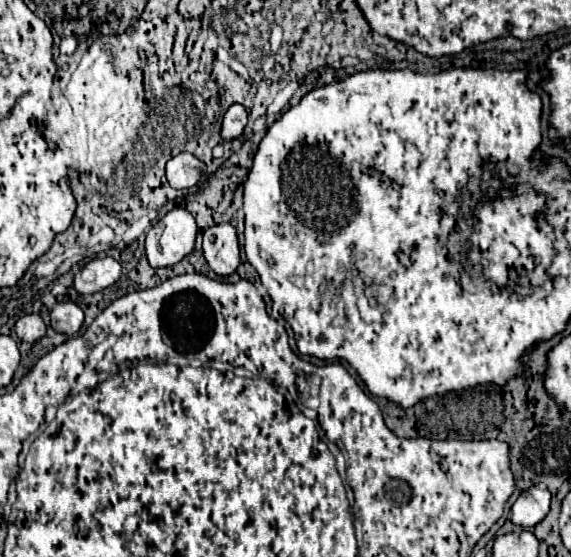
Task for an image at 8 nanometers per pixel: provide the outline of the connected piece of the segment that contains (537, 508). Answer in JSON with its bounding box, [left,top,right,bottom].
[510,486,552,528]

